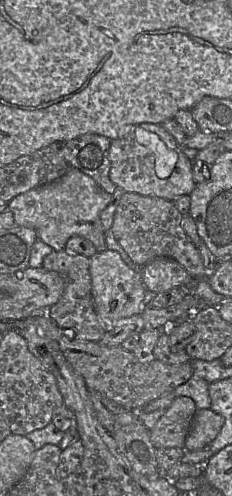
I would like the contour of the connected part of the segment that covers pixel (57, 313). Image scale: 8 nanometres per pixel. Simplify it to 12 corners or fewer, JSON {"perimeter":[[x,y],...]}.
{"perimeter":[[53,250],[42,267],[66,278],[46,310],[77,339],[106,331],[93,303],[89,258]]}

